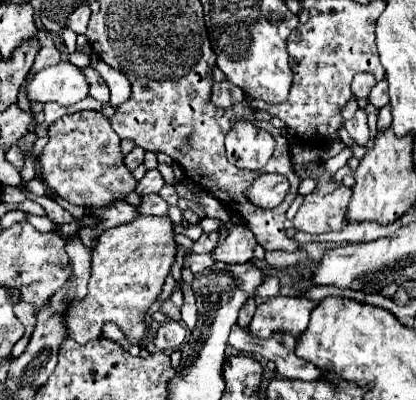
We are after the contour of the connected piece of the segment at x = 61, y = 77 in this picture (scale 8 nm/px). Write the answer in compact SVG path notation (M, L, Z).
M68 61L44 67L26 85L28 101L48 103L56 101L60 105L74 105L88 97L88 83L78 67Z

